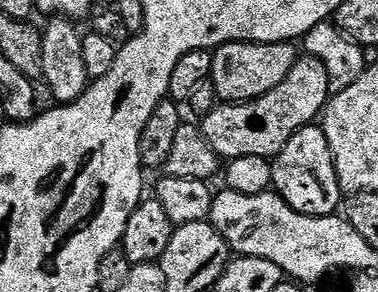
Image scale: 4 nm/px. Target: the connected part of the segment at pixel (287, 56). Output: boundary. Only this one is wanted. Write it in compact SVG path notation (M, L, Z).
M226 43L213 52L214 64L211 67L209 82L214 83L214 91L222 103L250 103L272 93L288 73L298 64L299 44L289 43Z

